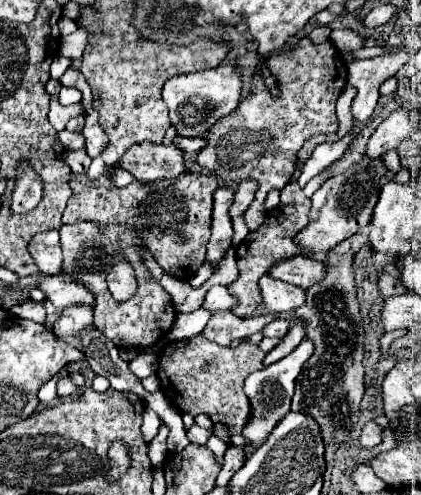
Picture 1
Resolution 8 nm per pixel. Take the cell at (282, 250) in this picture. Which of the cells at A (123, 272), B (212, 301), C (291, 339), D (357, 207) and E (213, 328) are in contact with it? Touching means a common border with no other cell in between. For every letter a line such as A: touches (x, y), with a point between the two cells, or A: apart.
A: apart
B: touches (233, 296)
C: apart
D: touches (304, 227)
E: touches (239, 316)

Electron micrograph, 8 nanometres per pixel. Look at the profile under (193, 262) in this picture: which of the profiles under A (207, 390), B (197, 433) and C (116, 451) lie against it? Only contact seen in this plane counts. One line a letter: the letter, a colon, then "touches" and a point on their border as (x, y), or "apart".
A: apart
B: apart
C: apart

